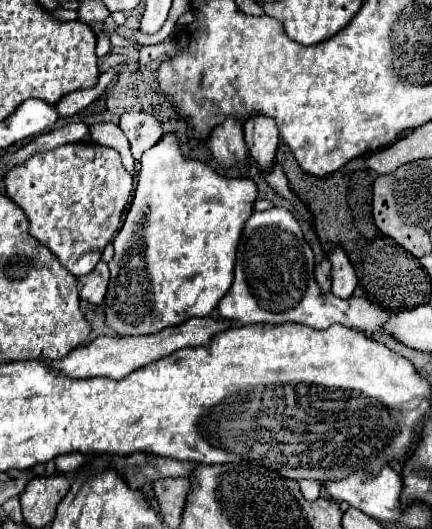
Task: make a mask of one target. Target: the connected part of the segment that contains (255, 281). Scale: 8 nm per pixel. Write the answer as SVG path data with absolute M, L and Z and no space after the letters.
M271 207L267 211L255 211L249 217L249 223L245 223L239 249L237 249L237 263L235 263L235 279L227 295L219 301L219 317L239 321L243 325L249 323L267 323L267 325L281 325L281 323L301 323L309 325L313 329L327 329L329 325L345 325L357 331L381 331L381 325L389 319L389 311L379 309L373 301L349 297L349 299L337 299L333 293L321 293L317 287L315 275L313 275L313 251L309 243L303 237L301 225L297 217L285 209L285 207Z

